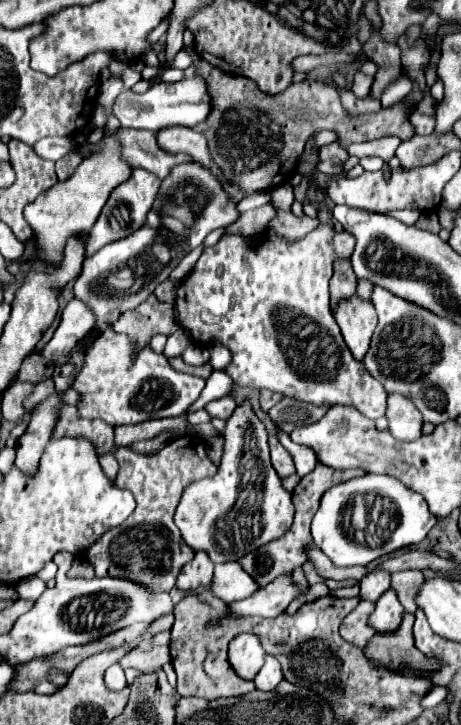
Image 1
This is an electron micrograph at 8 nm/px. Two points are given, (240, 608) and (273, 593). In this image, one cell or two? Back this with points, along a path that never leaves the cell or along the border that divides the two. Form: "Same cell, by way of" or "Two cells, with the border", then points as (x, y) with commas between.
Same cell, by way of (260, 604)

